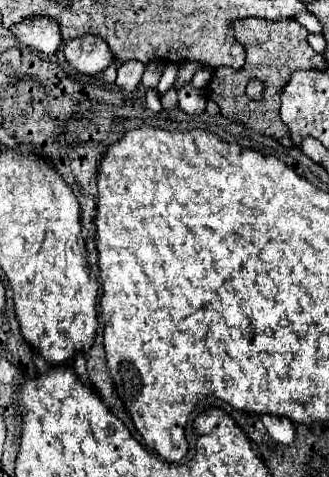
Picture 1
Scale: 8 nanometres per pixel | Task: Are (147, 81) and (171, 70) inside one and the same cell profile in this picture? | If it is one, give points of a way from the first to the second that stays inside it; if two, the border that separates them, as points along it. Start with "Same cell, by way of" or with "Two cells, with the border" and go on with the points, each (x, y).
Two cells, with the border (156, 89), (157, 85), (159, 84), (159, 81), (161, 80), (161, 75), (163, 75), (162, 68), (165, 65), (165, 63)

